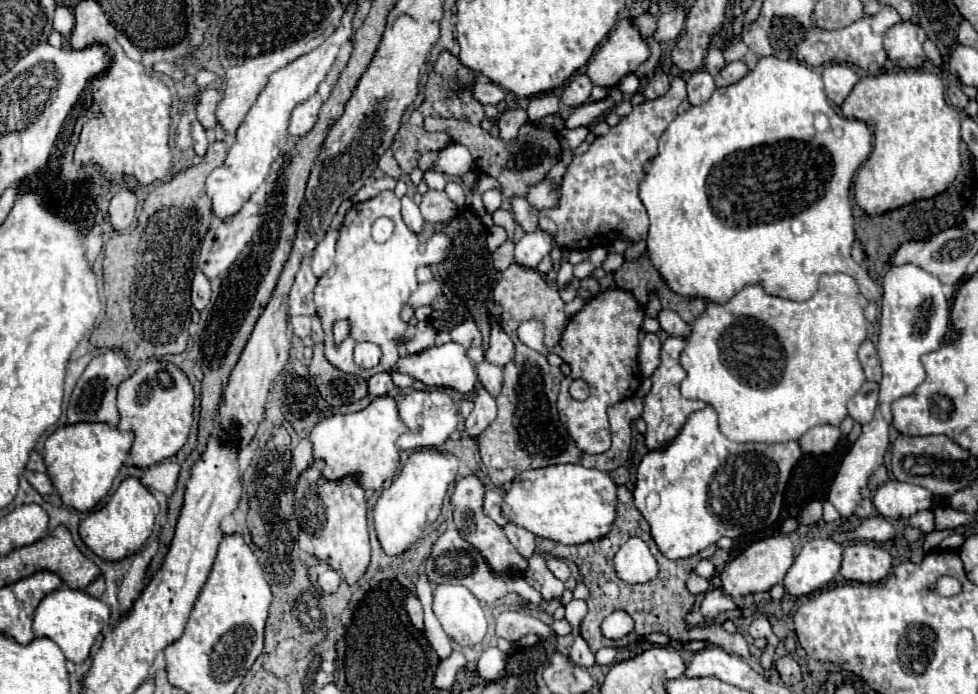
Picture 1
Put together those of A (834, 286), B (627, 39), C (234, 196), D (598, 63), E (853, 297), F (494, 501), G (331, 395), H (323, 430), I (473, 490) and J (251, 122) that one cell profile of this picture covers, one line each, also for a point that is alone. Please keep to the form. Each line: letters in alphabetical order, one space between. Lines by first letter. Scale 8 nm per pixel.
A E
B D
C J
F
G
H
I

